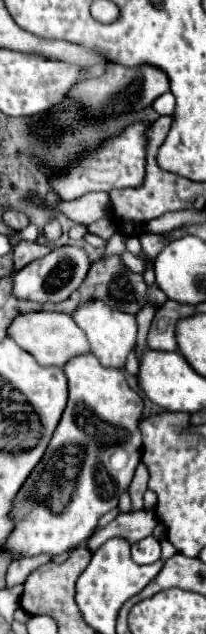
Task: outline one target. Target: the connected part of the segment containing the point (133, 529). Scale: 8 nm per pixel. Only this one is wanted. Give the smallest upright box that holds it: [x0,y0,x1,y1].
[86,511,158,553]

